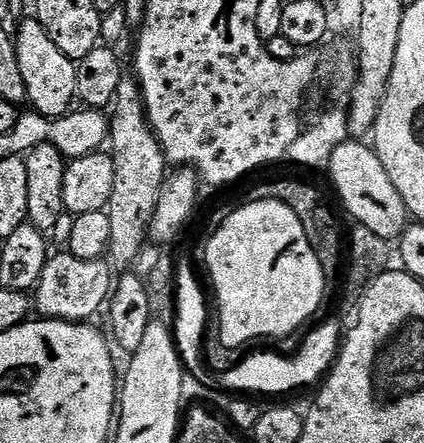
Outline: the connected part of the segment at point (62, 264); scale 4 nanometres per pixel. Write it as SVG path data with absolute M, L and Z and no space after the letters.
M70 253L52 254L33 289L33 307L45 319L63 319L67 323L91 321L102 307L104 310L112 290L113 268L110 262L79 259Z

